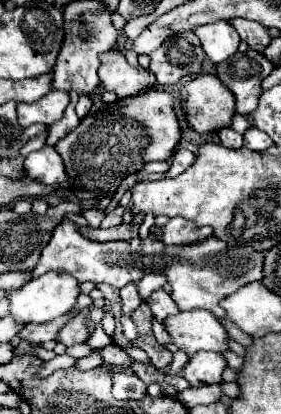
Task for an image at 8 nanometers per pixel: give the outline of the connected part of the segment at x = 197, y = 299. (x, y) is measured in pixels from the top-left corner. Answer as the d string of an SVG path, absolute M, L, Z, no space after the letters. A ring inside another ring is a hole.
M63 221L55 227L53 237L37 267L31 271L31 279L41 277L47 271L61 271L73 275L79 283L109 283L113 287L125 287L127 283L139 281L145 273L161 273L171 283L171 297L181 311L205 309L217 317L223 317L219 301L239 287L261 279L261 255L249 251L249 247L229 247L229 267L227 267L227 245L213 237L207 239L201 247L165 247L161 241L151 239L131 239L131 241L111 241L97 243L79 235L71 221Z

